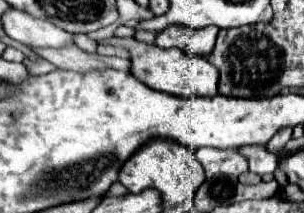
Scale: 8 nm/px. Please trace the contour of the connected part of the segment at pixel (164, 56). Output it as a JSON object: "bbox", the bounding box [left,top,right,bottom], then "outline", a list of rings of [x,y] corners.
{"bbox":[113,37,219,97],"outline":[[[133,37],[129,39],[117,39],[113,45],[121,45],[125,49],[129,49],[131,53],[131,73],[137,81],[141,81],[143,85],[167,93],[167,95],[175,95],[175,97],[213,97],[217,95],[217,79],[219,73],[217,69],[205,59],[205,57],[191,57],[179,49],[161,49],[143,41],[137,41]]]}

